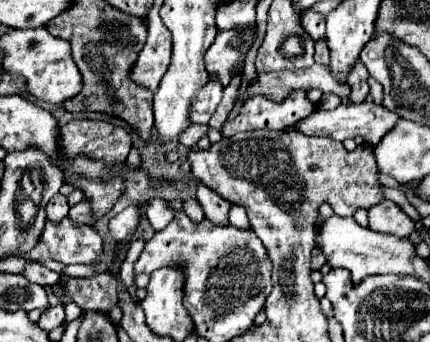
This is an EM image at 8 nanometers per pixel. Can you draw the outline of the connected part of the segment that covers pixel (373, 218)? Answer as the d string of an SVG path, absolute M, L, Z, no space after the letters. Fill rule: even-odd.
M392 200L378 202L368 210L368 228L398 238L408 238L414 230L414 220Z

